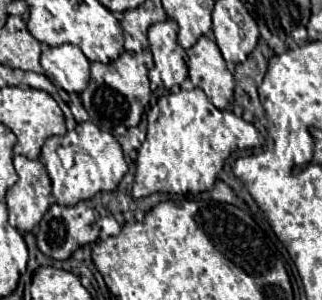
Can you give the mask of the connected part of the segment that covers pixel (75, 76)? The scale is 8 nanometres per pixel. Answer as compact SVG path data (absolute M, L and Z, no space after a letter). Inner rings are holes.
M76 45L48 47L40 57L46 77L66 93L80 93L90 79L90 61Z

